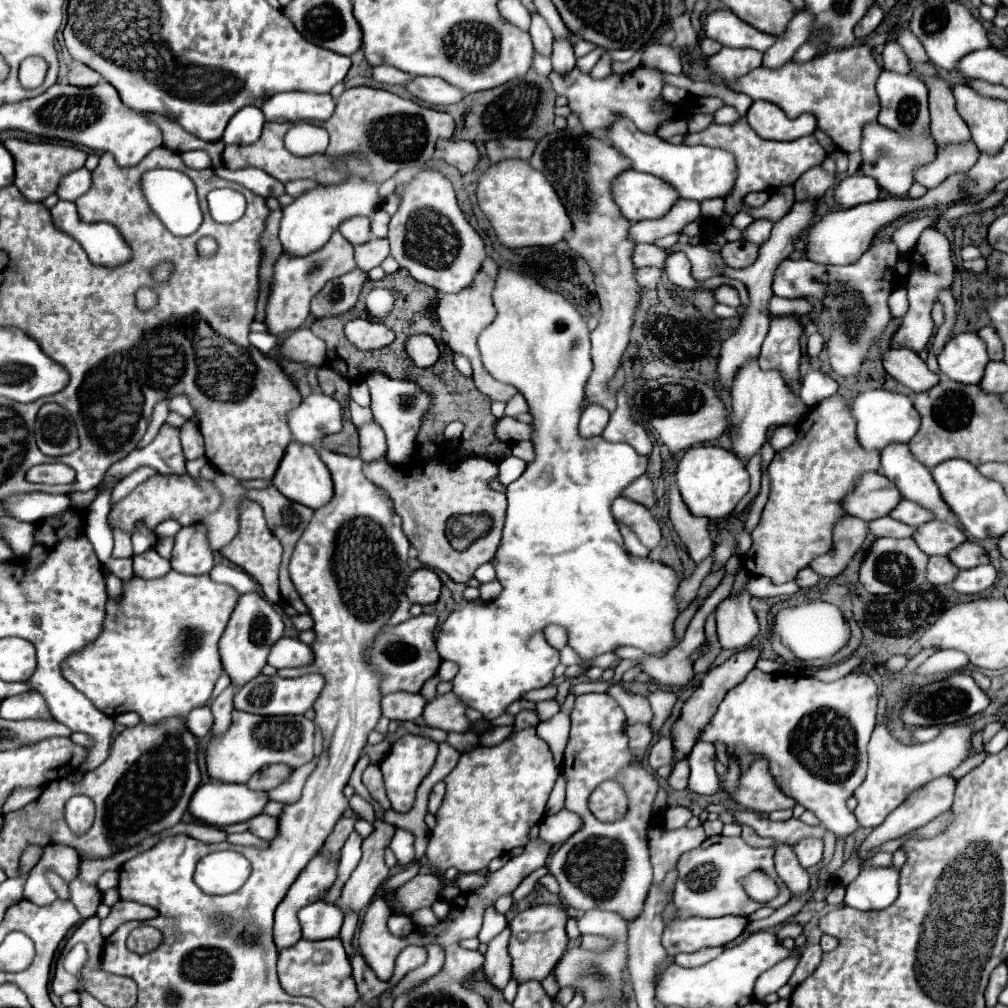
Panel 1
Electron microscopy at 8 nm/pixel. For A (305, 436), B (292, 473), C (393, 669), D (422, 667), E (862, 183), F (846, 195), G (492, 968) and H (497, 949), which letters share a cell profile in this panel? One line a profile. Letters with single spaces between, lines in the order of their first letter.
A
B
C D
E F
G H

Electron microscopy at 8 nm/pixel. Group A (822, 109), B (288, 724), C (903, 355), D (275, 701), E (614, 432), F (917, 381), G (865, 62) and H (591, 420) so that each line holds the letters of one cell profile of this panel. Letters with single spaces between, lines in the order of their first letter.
A G
B
C F
D
E
H

